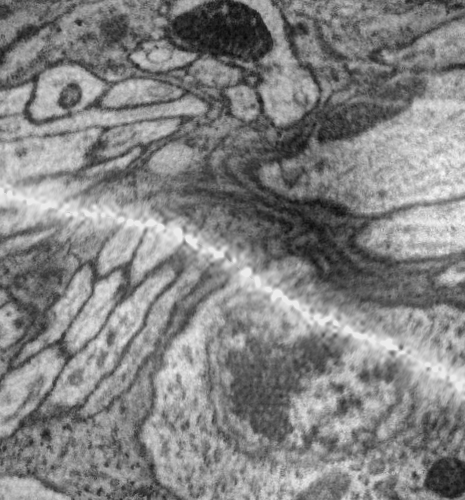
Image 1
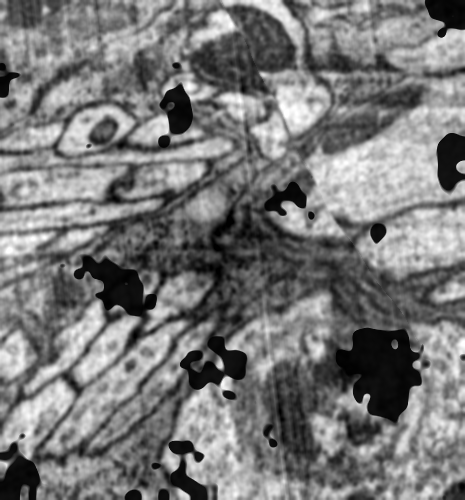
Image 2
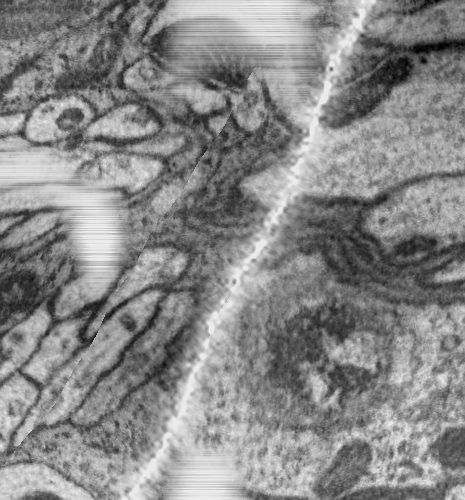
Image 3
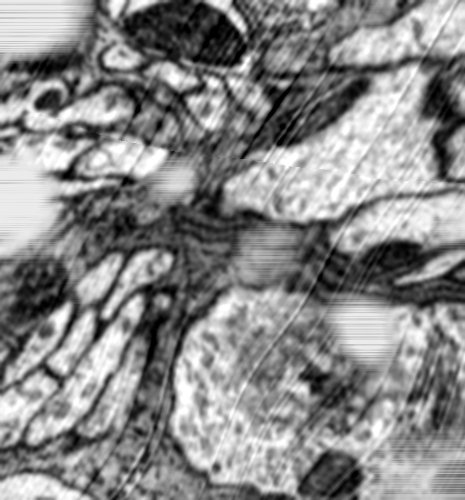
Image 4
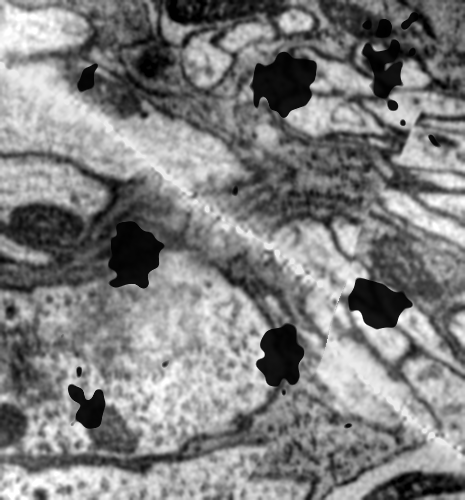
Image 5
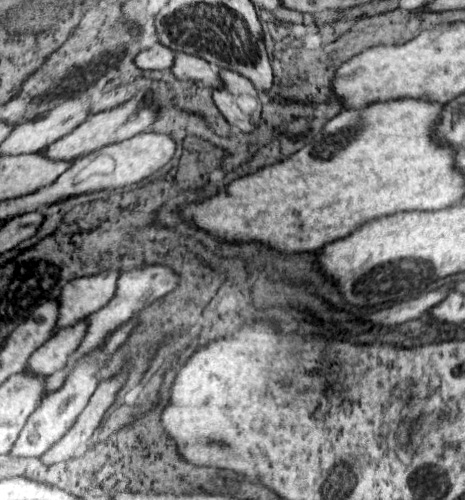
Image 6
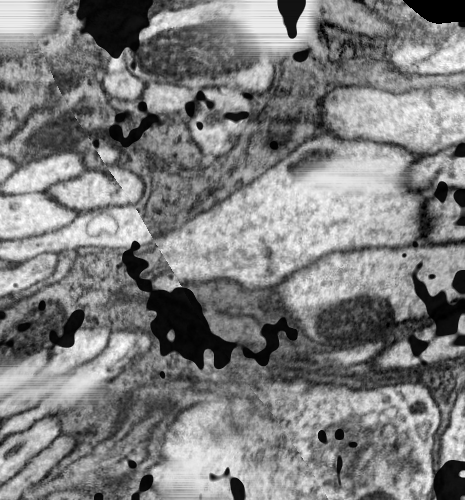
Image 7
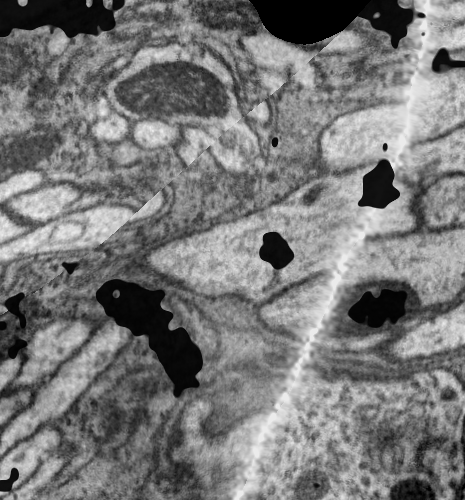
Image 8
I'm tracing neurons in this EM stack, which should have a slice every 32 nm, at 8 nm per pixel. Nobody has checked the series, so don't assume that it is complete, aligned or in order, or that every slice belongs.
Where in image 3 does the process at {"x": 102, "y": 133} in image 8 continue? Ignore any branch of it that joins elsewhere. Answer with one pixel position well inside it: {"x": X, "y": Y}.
{"x": 143, "y": 76}

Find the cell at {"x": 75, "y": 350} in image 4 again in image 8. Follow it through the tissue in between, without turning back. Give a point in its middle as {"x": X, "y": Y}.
{"x": 10, "y": 404}

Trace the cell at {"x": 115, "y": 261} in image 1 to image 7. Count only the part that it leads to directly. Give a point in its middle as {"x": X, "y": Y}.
{"x": 81, "y": 345}

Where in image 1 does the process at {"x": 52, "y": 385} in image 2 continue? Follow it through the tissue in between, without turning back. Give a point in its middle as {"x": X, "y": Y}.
{"x": 21, "y": 392}

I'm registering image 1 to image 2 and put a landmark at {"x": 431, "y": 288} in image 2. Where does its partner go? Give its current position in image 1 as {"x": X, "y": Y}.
{"x": 425, "y": 277}

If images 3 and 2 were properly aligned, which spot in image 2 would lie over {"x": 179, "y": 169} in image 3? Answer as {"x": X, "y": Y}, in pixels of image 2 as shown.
{"x": 218, "y": 172}

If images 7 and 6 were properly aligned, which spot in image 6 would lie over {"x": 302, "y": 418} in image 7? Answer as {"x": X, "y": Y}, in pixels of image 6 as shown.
{"x": 353, "y": 387}

